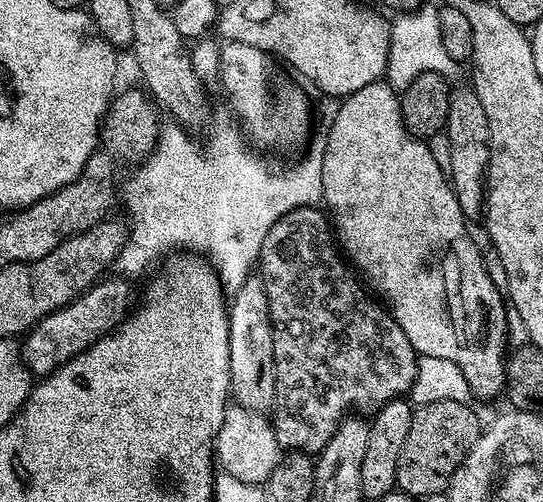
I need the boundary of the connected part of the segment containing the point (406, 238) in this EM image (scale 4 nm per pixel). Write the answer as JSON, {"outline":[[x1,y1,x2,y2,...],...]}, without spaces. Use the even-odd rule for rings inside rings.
{"outline":[[379,80,364,84,364,88,341,99,339,106,342,107,335,112,334,119,330,122,330,131,327,132,326,138,324,137,322,147,322,202,332,219,332,229,341,253,353,263,357,273,371,287,374,285,382,293,381,301,388,307,396,324,400,324,400,328,404,328,404,336,408,336,412,348,418,355,424,358,436,356,444,360,452,360,452,364,456,364,456,368,460,368,460,372,464,372,464,380,468,380,471,395,478,397,479,394,482,400,494,400,490,398,496,397,497,394,501,395,506,384,506,360,508,357,506,310,508,314,508,306,504,301,504,294,499,283,497,286,493,276,486,271,486,262,482,259,482,254,478,251,478,246,474,243,469,228,466,227,469,226,468,219,460,212,460,204,456,204,456,196,450,187,448,174,436,164,435,157,429,151,427,143,418,135,411,134,410,129,404,124,399,91,395,90,389,81]]}

